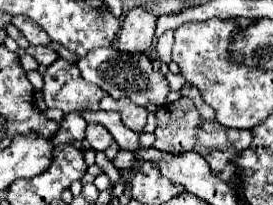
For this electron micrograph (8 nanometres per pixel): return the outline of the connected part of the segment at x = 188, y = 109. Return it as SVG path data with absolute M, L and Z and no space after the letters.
M179 98L175 102L169 102L163 108L159 108L155 116L157 116L157 128L155 128L153 148L165 150L165 152L195 150L207 160L213 174L217 174L225 182L233 180L233 176L237 172L237 156L241 154L241 150L249 148L249 144L253 140L251 130L227 128L227 126L221 126L219 122L209 122L209 120L201 118L201 114L197 112L191 98Z

